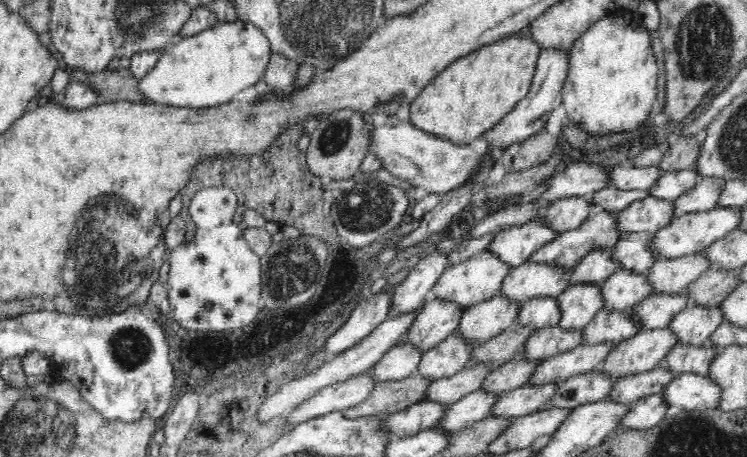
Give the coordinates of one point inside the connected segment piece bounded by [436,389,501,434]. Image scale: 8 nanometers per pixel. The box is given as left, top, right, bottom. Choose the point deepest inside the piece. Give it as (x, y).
(475, 406)

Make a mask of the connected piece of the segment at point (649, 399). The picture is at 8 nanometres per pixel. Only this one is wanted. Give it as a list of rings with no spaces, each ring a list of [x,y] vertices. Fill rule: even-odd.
[[[654,393],[639,398],[630,408],[630,412],[622,418],[620,427],[624,427],[625,430],[628,427],[639,430],[650,429],[668,416],[669,407],[664,393]]]

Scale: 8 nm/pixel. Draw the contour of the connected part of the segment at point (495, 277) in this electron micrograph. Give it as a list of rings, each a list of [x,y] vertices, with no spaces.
[[[484,250],[482,253],[470,256],[464,262],[458,262],[444,270],[430,293],[434,297],[452,299],[452,301],[462,303],[464,307],[471,307],[498,293],[510,270],[510,263],[502,261],[500,255],[496,255],[494,251]]]

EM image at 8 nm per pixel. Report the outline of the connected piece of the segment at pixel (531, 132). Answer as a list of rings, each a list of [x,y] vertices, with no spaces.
[[[543,48],[526,97],[514,105],[512,110],[500,118],[493,127],[485,130],[476,145],[483,149],[496,150],[499,153],[500,150],[505,151],[508,146],[516,142],[521,143],[533,137],[546,124],[550,114],[563,102],[563,86],[569,54],[570,52],[561,52],[555,48]]]

